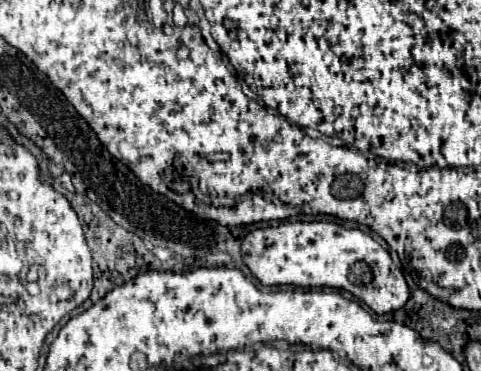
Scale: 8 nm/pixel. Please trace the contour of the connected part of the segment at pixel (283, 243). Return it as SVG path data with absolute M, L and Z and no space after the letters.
M284 222L276 228L258 228L242 240L242 258L250 272L262 286L294 284L304 288L338 288L360 298L376 314L400 310L408 300L408 284L400 268L392 264L388 250L384 250L372 236L358 228L344 228L336 222Z

